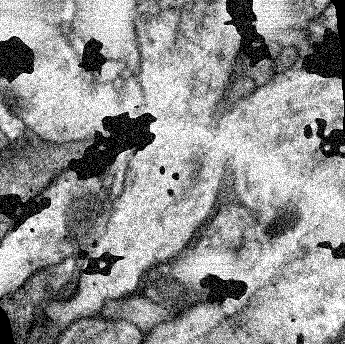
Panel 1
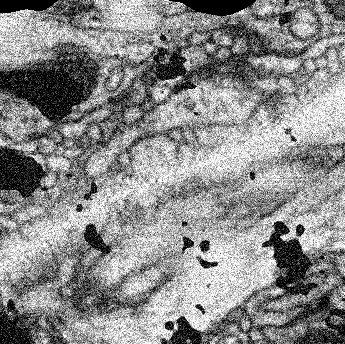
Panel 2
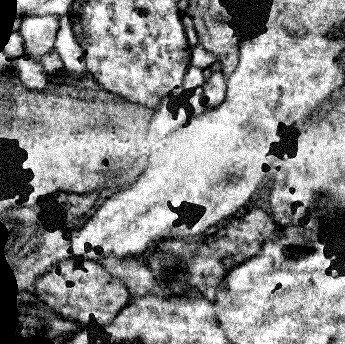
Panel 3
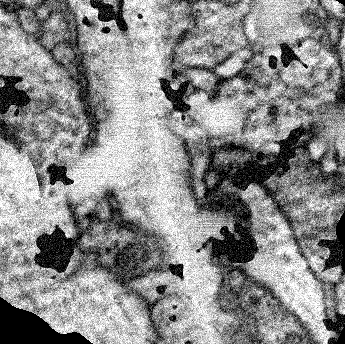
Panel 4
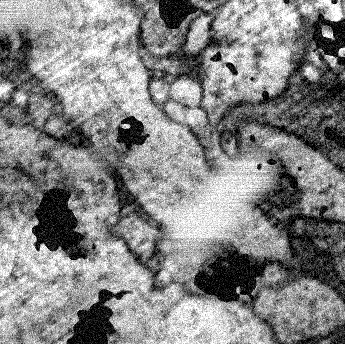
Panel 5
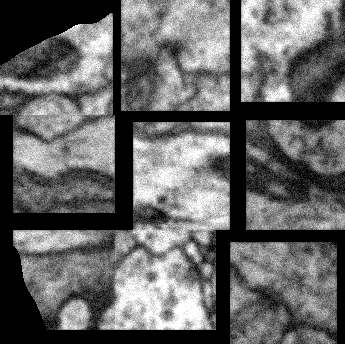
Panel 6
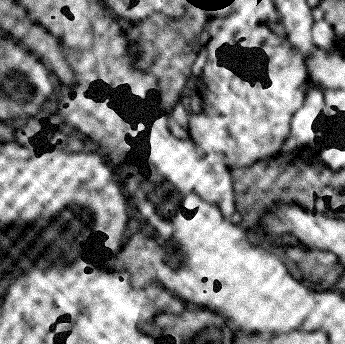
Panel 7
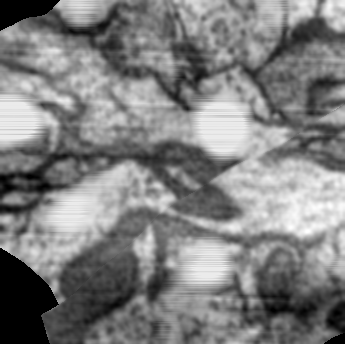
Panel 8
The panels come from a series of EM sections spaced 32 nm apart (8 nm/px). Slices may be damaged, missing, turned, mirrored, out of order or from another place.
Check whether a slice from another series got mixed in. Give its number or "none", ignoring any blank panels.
2

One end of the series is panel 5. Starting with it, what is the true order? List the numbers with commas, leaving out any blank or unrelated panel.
5, 4, 1, 3, 6, 7, 8

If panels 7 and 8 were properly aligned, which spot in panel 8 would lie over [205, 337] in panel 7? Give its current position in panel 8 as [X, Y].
[275, 262]

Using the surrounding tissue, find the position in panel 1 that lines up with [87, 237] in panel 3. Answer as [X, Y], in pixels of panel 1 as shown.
[81, 297]

